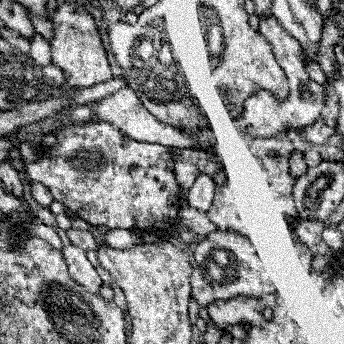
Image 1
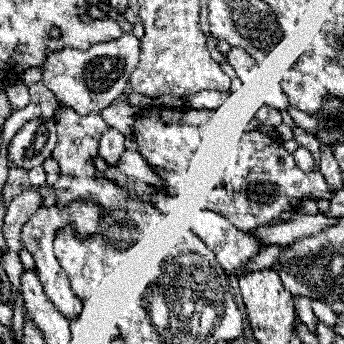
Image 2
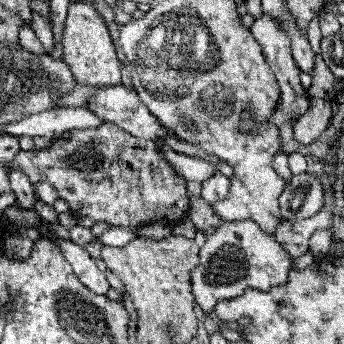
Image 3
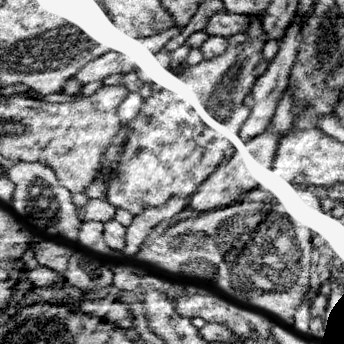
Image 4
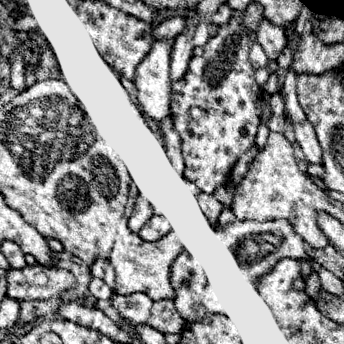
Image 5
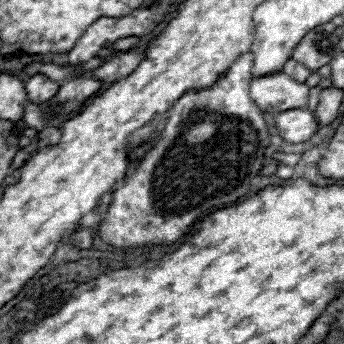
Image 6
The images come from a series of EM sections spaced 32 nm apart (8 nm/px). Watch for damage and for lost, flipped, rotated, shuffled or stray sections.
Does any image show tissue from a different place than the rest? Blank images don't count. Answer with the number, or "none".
6

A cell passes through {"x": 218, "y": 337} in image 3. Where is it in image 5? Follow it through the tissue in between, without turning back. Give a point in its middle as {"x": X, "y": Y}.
{"x": 332, "y": 284}

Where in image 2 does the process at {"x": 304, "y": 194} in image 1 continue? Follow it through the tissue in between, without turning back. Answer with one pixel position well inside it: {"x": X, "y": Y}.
{"x": 33, "y": 143}

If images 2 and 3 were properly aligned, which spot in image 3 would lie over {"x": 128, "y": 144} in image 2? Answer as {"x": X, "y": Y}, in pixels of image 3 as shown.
{"x": 196, "y": 188}

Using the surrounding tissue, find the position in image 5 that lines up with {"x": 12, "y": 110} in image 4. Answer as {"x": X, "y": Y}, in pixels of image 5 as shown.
{"x": 343, "y": 217}

